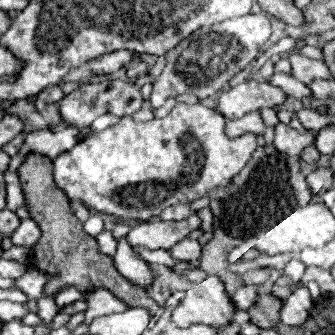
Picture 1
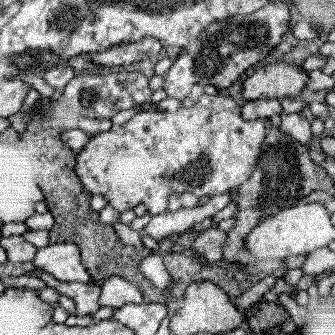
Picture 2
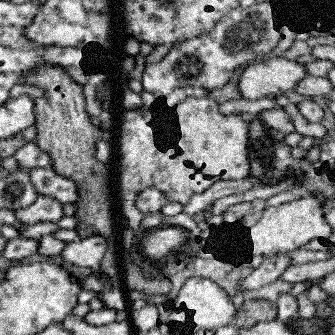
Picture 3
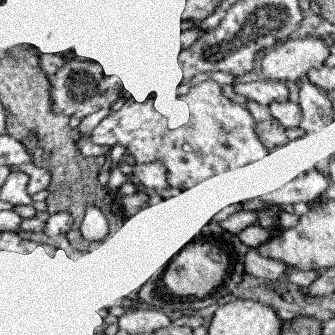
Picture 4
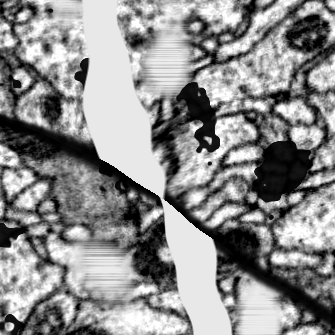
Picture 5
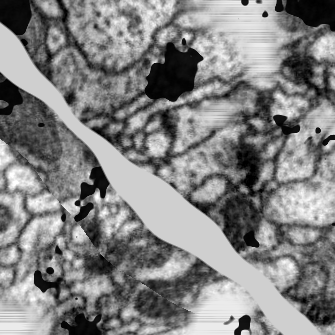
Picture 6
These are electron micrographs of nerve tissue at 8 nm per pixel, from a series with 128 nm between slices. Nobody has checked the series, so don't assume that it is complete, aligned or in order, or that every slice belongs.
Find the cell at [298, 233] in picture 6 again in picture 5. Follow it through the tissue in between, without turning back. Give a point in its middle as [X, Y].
[287, 259]

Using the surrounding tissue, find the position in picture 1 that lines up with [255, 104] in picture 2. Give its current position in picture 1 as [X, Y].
[245, 114]

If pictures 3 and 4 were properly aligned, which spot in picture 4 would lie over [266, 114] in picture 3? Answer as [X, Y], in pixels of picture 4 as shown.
[274, 102]

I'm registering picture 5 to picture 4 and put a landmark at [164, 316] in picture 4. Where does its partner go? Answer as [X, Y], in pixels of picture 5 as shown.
[150, 283]

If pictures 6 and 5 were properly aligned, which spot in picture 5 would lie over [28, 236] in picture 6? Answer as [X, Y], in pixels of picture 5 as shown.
[12, 206]

